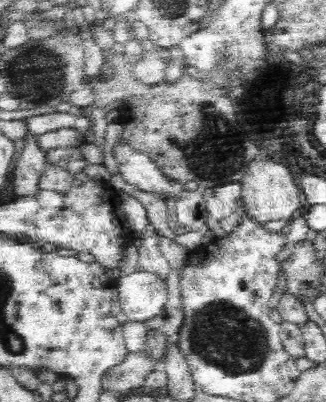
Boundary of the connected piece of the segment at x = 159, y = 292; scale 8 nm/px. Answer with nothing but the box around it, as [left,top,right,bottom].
[116,271,168,322]

